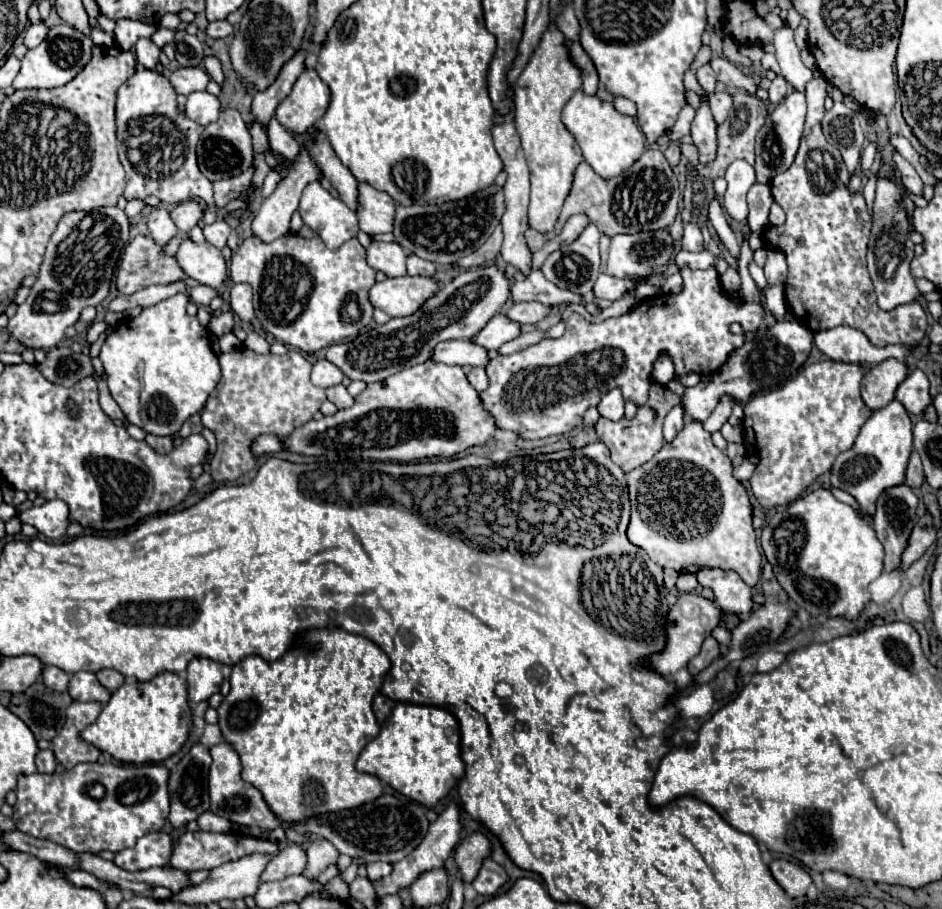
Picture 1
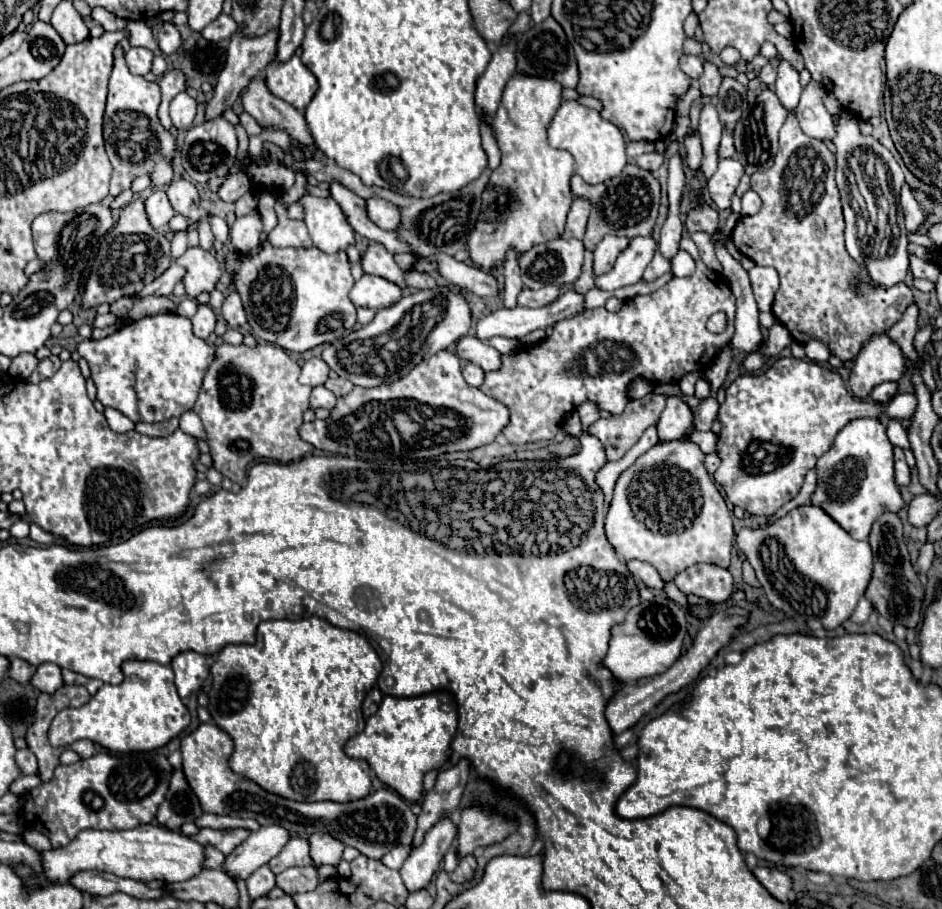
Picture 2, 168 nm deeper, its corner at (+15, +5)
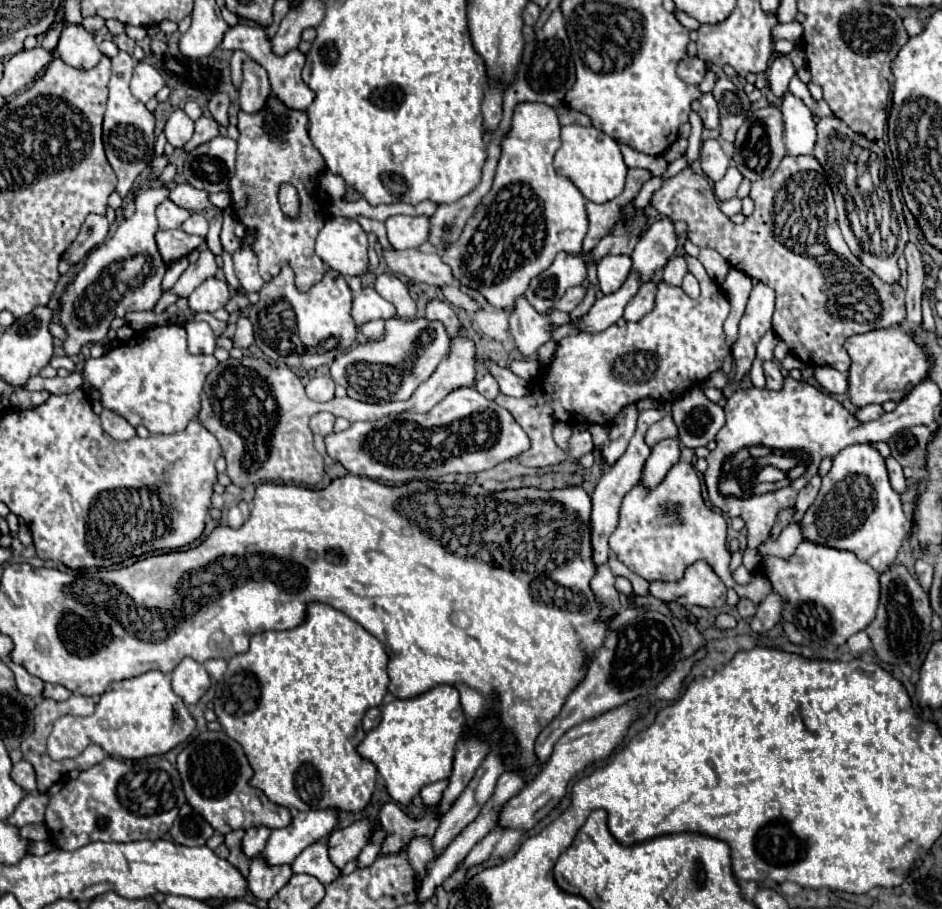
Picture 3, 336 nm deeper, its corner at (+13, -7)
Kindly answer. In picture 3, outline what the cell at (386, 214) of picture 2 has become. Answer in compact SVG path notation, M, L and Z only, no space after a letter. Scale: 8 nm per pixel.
M391 216L385 226L395 250L419 248L429 238L429 216Z

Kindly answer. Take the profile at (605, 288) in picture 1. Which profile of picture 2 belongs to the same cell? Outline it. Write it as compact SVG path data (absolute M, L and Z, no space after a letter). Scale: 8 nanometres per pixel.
M651 236L633 238L629 242L629 248L621 252L621 256L617 258L615 266L603 276L595 276L595 288L617 290L635 284L637 280L641 280L645 266L653 258L653 252L655 252L655 240Z

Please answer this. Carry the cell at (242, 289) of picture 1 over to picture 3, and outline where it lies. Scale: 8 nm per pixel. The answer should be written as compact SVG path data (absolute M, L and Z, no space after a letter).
M241 316L237 320L235 334L233 334L233 344L239 346L239 348L249 348L253 344L253 326L251 326L249 318Z

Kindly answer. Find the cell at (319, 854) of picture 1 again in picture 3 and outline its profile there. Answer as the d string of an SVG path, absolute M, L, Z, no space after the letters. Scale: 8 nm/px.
M363 818L347 828L335 830L329 836L329 856L337 868L343 868L349 860L359 856L361 848L369 842L369 836L373 834L373 826L373 818Z

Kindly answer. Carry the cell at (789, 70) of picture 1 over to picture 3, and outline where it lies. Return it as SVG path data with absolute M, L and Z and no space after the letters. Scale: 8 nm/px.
M791 92L783 96L783 140L787 146L787 152L791 156L803 156L803 154L813 154L815 146L815 122L811 110L795 98Z

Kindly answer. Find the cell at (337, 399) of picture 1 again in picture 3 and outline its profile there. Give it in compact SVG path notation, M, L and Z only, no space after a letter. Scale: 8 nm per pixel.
M319 412L311 418L311 432L319 434L319 436L329 436L333 432L333 424L335 424L335 416L331 416L329 412Z

